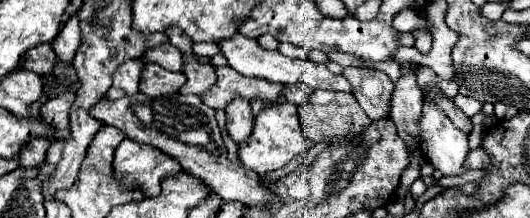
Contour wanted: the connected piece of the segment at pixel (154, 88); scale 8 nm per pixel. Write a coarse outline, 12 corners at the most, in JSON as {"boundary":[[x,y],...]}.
{"boundary":[[146,64],[140,90],[148,96],[174,94],[186,84],[182,72]]}

